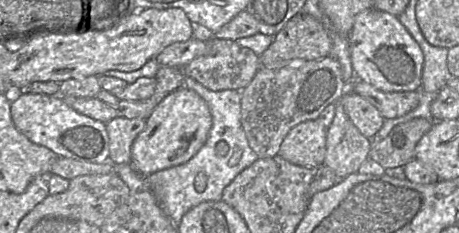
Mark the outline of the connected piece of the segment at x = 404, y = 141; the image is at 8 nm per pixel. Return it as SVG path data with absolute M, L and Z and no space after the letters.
M415 118L398 125L381 141L372 143L369 159L385 169L403 167L415 159L415 148L434 120Z

